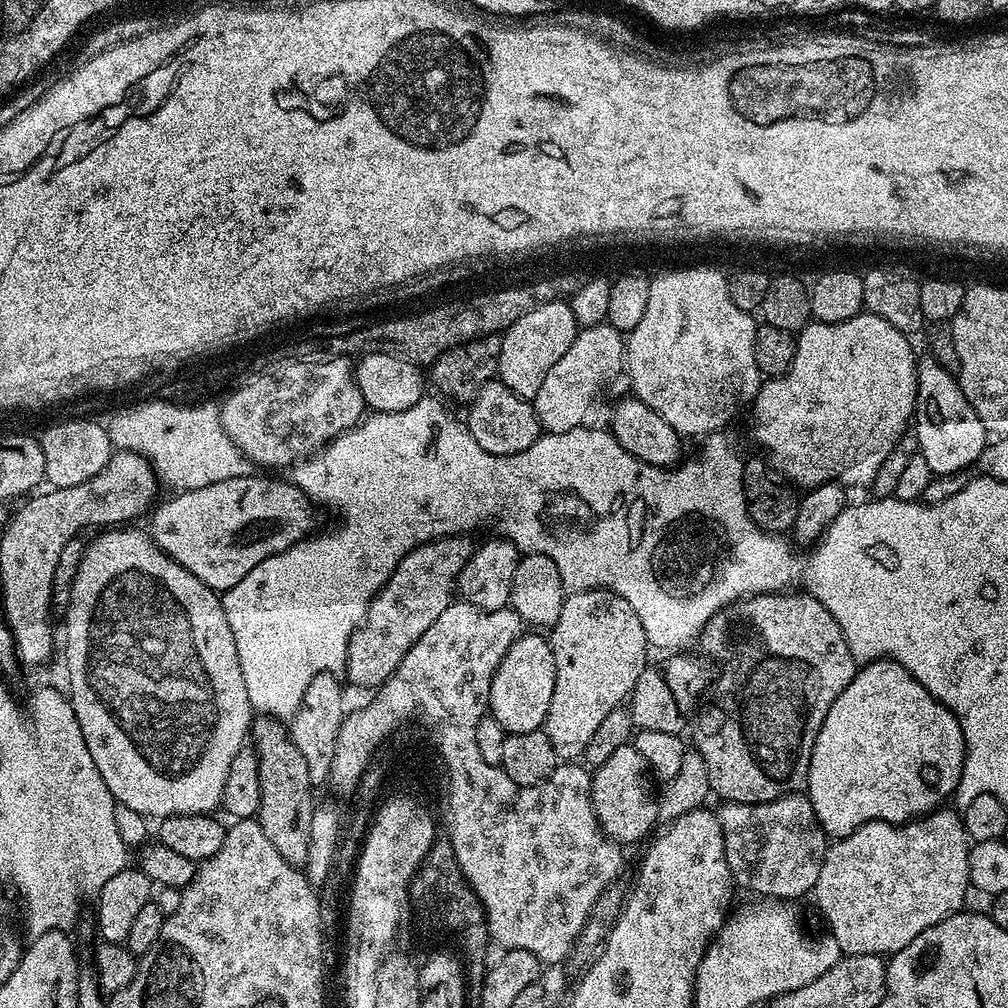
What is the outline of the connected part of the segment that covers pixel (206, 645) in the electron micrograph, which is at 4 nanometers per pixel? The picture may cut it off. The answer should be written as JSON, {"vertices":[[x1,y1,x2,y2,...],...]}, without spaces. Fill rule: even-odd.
{"vertices":[[116,526,104,530,93,544,89,543,81,554,72,579,70,602,64,616,64,660,68,663,67,695,72,709,82,726,82,738,86,738,86,750,98,766,98,774,106,782,110,794,117,805,137,811,145,818,166,816,203,816,215,813,224,799,226,778,234,762,234,754,245,747,250,736,254,719,254,709,246,694,246,682,242,678,242,666,238,662,238,650,234,646,234,634,230,622,226,622,224,601,206,582,194,578,186,566,174,562,152,540,147,531,132,528,136,526]]}

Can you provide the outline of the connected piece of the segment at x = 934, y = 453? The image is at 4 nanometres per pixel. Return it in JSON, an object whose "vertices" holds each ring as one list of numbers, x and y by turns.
{"vertices":[[931,354,916,361,916,410,914,435,918,438,919,455,926,458,933,477,952,476,981,459,990,443,990,433,982,426,974,406,960,388,959,379,947,372]]}

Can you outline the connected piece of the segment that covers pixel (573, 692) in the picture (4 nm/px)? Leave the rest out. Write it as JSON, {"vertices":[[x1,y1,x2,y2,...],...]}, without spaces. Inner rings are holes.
{"vertices":[[591,588,565,595,562,614,558,614,558,622,550,630,550,643,556,677,554,698,550,698,550,710,544,719,542,731,550,738,550,746,554,746,556,757,564,762,572,762,583,757,586,742,590,742,594,730,598,730,600,723,606,719,606,714,621,707,631,697,636,689,638,674,649,667,650,645,646,630,642,630,642,622,638,622,638,614,634,614,630,602,606,588]]}

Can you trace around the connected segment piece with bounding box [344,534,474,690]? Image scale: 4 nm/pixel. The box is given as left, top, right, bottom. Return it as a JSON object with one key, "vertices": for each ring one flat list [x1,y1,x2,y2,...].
{"vertices":[[468,534,442,536,419,544,398,562,394,574,390,574,380,593,372,599,366,618,354,630,348,643,344,672,350,683,375,690,391,678,402,658,406,658,410,646,426,634,426,629,446,606,454,603,456,580,474,551,472,539]]}

